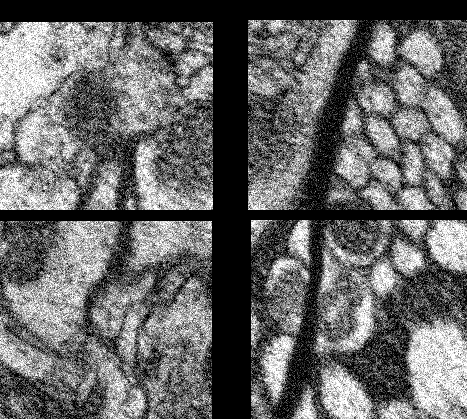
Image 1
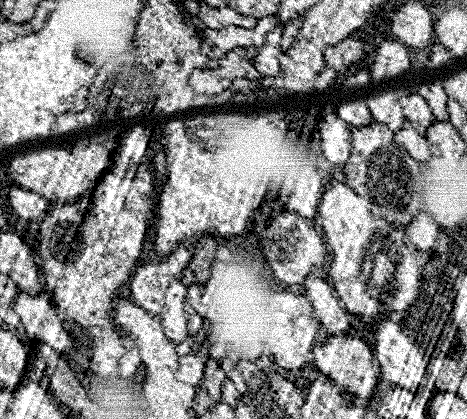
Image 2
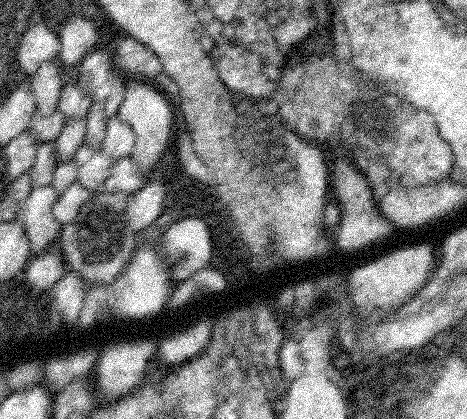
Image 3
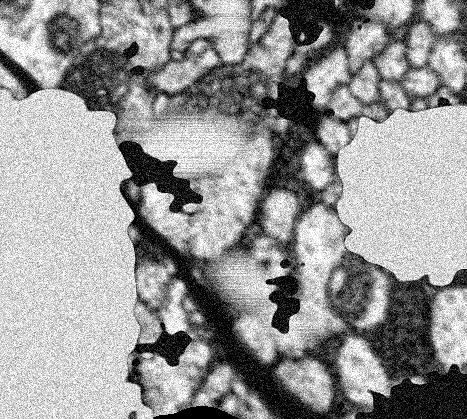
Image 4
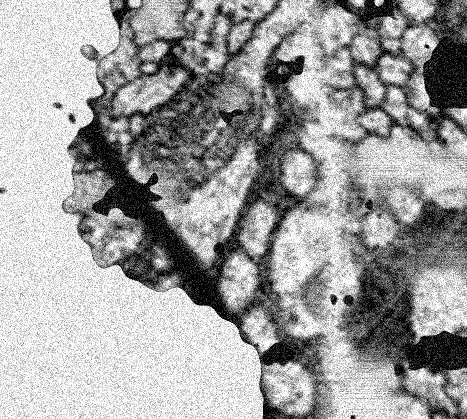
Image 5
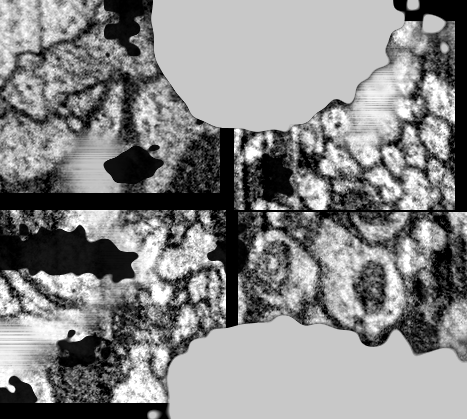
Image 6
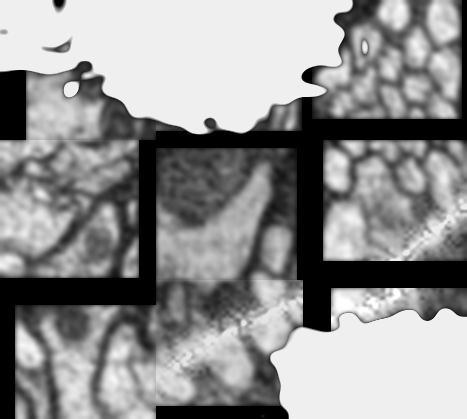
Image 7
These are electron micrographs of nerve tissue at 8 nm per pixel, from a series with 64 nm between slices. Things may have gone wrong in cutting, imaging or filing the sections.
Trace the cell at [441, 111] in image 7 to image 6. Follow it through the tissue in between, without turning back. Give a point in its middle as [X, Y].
[437, 136]

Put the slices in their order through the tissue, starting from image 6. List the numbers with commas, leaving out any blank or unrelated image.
6, 3, 1, 2, 4, 5, 7

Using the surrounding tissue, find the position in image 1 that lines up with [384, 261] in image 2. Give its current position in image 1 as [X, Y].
[342, 299]

